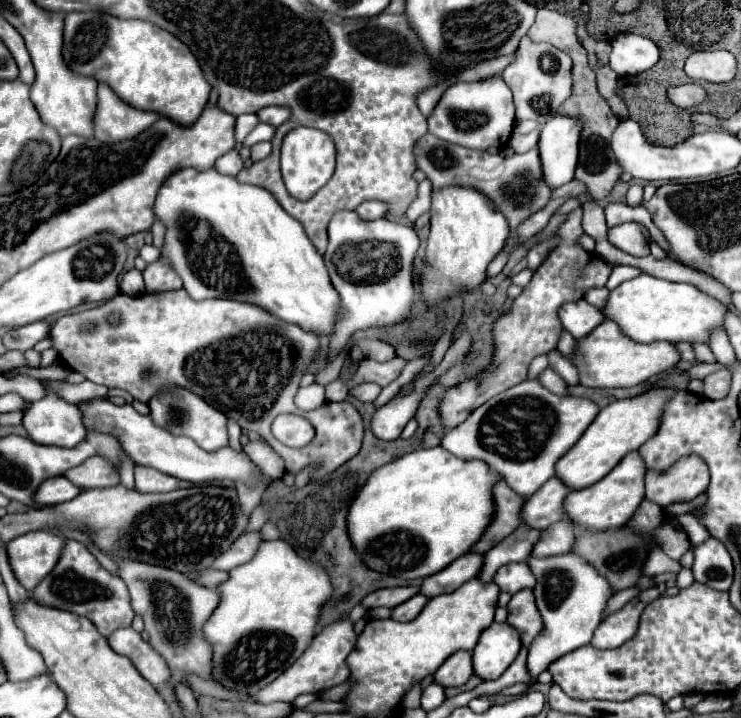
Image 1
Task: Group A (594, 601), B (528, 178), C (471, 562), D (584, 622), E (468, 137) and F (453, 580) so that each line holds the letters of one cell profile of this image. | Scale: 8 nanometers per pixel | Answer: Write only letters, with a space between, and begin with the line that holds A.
A D
B
C F
E

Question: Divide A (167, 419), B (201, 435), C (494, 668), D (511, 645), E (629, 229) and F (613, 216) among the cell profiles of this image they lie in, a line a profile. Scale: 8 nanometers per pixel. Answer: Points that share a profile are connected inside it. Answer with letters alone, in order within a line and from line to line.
A B
C D
E
F

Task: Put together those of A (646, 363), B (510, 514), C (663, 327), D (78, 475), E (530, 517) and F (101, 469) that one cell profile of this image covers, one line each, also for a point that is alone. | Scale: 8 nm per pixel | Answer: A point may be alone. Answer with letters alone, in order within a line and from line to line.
A
B
C
D F
E

